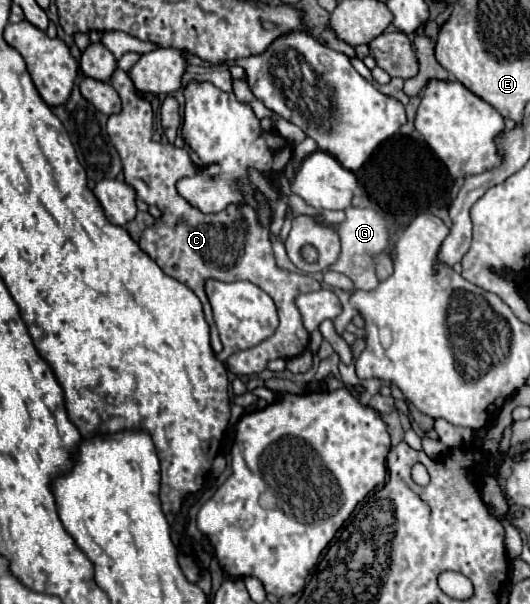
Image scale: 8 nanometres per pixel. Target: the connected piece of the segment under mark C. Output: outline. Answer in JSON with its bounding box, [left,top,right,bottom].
[106,69,318,375]

